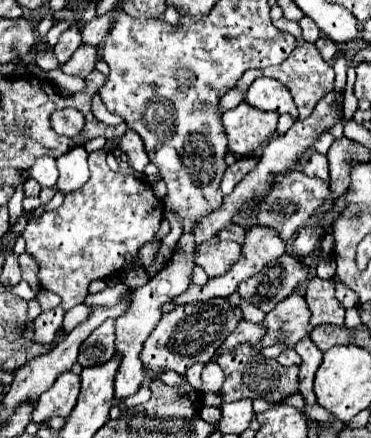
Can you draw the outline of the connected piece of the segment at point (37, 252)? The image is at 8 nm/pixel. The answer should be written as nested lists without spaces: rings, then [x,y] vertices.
[[[105,151],[91,153],[89,167],[91,179],[79,191],[65,195],[61,207],[31,219],[23,231],[25,253],[39,265],[39,285],[57,293],[65,311],[83,303],[93,279],[131,269],[139,247],[157,235],[163,219],[163,203],[153,195],[151,185],[111,171],[105,163]]]

